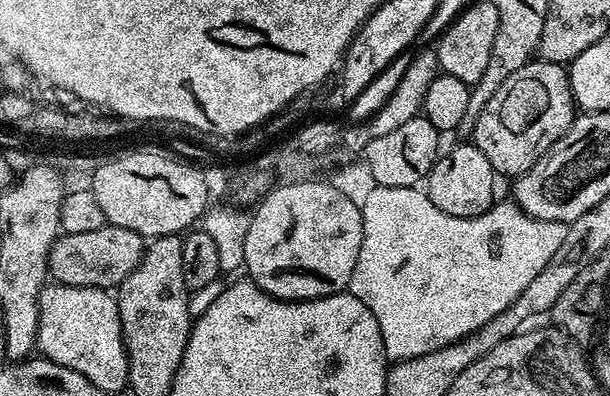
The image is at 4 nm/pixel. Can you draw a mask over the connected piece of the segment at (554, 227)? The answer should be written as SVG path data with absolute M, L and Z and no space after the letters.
M376 185L362 200L362 247L350 275L347 292L353 293L378 319L382 331L384 355L389 362L414 359L436 351L443 345L453 345L463 337L480 329L494 315L506 311L534 275L554 259L554 251L562 247L568 225L563 221L534 219L526 215L511 200L493 204L477 217L455 217L438 211L420 187L386 187Z

